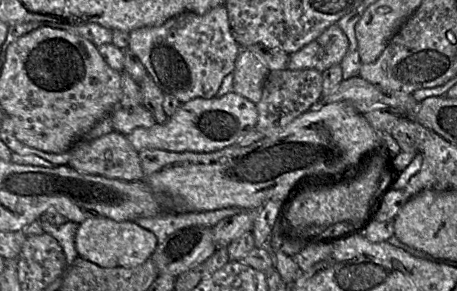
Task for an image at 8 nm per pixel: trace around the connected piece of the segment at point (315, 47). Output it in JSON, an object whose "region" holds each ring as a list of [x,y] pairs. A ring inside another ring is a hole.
{"region":[[[334,23],[320,36],[289,55],[287,69],[316,69],[320,72],[339,64],[348,52],[348,38]]]}

